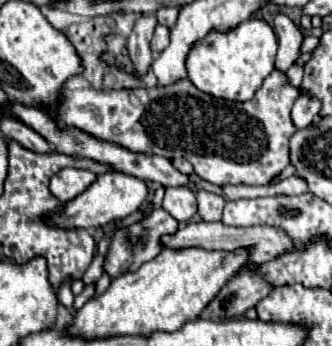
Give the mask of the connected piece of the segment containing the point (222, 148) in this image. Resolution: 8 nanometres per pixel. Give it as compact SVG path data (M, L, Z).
M274 70L266 80L264 84L256 90L256 96L254 100L248 100L248 102L226 102L226 100L218 100L210 94L204 94L200 92L188 78L182 80L182 82L176 82L172 86L156 86L156 88L138 88L138 90L110 90L110 92L96 92L96 90L68 90L64 88L60 92L60 98L58 98L58 104L52 108L50 104L38 104L38 108L42 108L44 112L50 112L56 120L64 122L66 126L74 126L74 128L80 128L96 138L102 138L102 140L108 140L108 142L116 142L120 146L126 146L128 150L134 150L134 152L144 152L144 154L158 154L158 156L164 156L164 158L186 158L192 166L194 166L194 172L210 182L210 184L216 184L216 186L226 186L226 184L252 184L252 186L258 186L258 184L268 184L276 174L280 174L288 164L290 164L290 138L294 136L296 132L296 126L292 124L292 118L290 118L290 110L292 110L292 102L298 98L298 88L294 88L290 82L288 82L288 76L286 72L282 70Z

